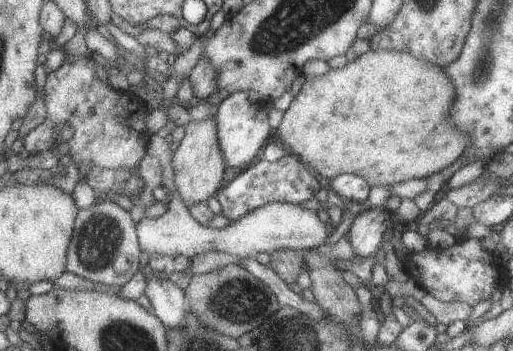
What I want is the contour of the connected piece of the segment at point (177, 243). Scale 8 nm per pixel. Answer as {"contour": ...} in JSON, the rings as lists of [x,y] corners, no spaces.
{"contour":[[[173,195],[161,216],[153,219],[141,218],[135,224],[137,241],[141,251],[151,254],[176,256],[191,259],[210,250],[227,252],[241,257],[254,257],[258,252],[270,254],[275,250],[293,251],[310,250],[325,242],[331,231],[326,230],[329,222],[320,222],[314,211],[304,209],[292,203],[268,203],[247,212],[238,220],[231,221],[221,229],[202,226],[192,218],[187,206],[181,202],[179,195]]]}

